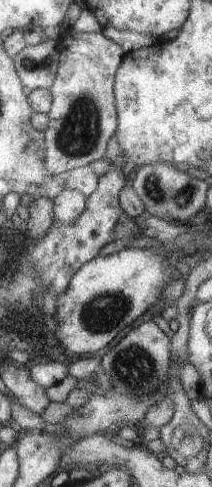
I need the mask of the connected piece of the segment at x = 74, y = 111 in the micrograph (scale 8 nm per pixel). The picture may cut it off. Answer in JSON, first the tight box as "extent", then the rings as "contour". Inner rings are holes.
{"extent":[45,29,125,175],"contour":[[[68,29],[60,39],[59,66],[50,93],[49,124],[45,130],[45,167],[52,175],[88,166],[105,158],[106,144],[117,130],[115,75],[125,51],[104,34]]]}

